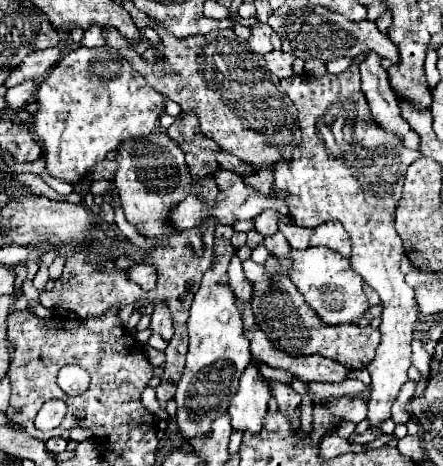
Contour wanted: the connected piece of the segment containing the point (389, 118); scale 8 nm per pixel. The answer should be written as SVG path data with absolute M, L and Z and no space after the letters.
M365 52L365 60L361 60L359 70L361 90L369 102L373 120L379 124L379 128L399 134L407 148L419 148L421 138L401 116L397 96L389 86L385 68L381 66L381 56L375 52Z

